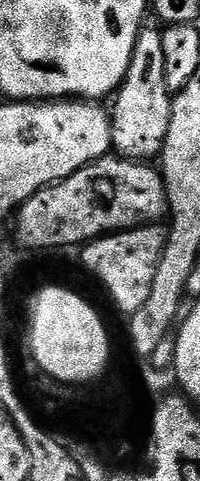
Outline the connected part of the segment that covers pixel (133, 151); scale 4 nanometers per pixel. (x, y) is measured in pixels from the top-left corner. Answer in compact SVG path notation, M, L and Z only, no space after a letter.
M143 25L138 28L136 45L128 65L128 73L121 87L113 96L114 108L109 108L110 146L120 159L154 161L162 154L162 146L168 137L168 125L172 121L172 92L164 81L164 41L159 28Z

